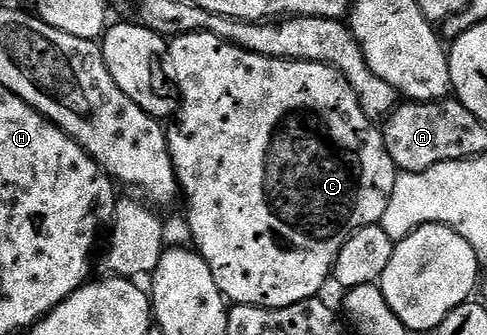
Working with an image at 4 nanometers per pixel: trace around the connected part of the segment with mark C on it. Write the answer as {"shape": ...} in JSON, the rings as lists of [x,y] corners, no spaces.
{"shape":[[[206,30],[176,35],[169,42],[169,67],[181,95],[181,105],[172,123],[173,131],[170,129],[167,134],[169,155],[177,173],[178,187],[189,197],[187,221],[193,233],[192,245],[211,268],[221,295],[238,306],[258,306],[264,310],[282,310],[305,302],[308,298],[318,297],[325,281],[330,281],[345,239],[365,226],[378,225],[393,195],[399,171],[387,152],[385,136],[378,123],[369,118],[367,112],[363,112],[359,96],[355,96],[349,81],[333,66],[322,62],[259,56],[232,42],[223,42],[219,36],[209,34]]]}

